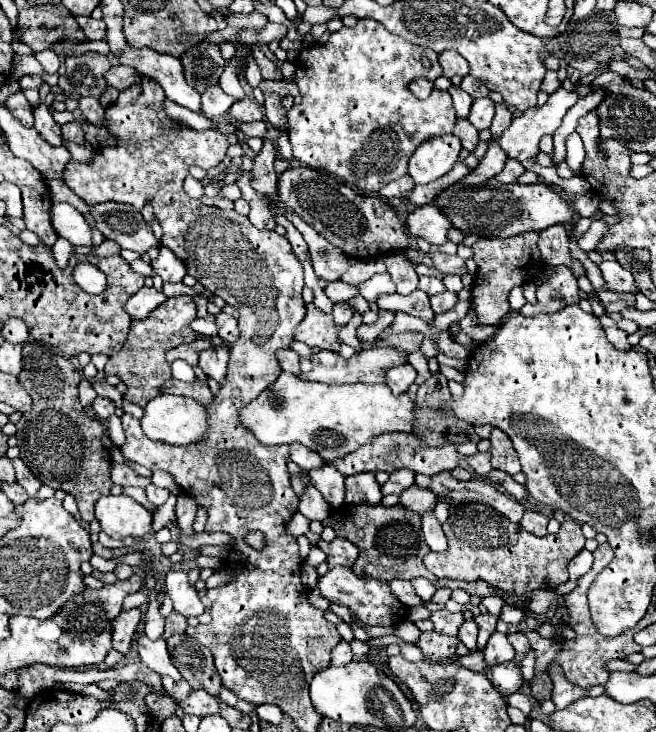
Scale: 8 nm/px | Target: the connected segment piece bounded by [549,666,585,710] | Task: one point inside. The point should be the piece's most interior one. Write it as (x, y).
(564, 693)

